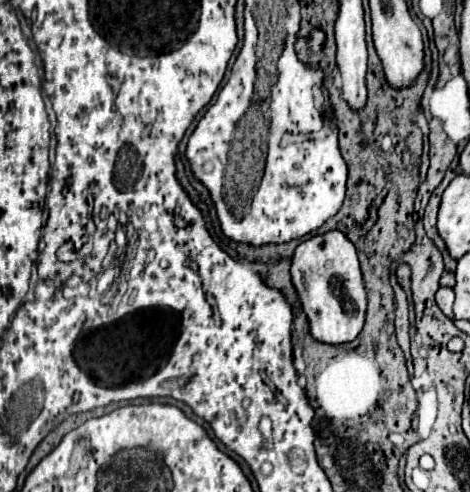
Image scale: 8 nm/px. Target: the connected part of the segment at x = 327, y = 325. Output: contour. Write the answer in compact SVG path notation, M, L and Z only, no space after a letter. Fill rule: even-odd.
M329 230L301 242L293 254L291 276L301 306L309 318L313 338L329 344L343 344L357 338L363 328L367 298L355 244L343 232Z

